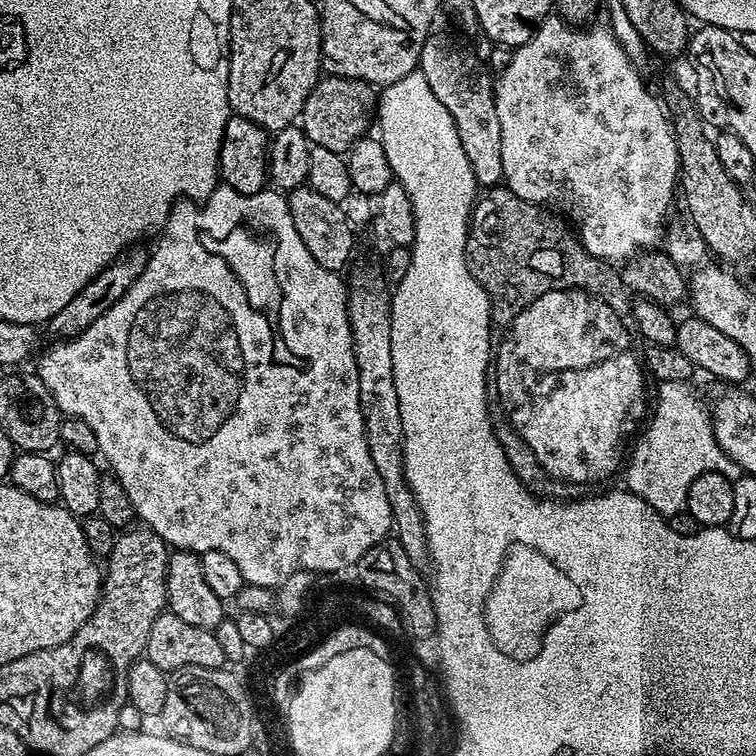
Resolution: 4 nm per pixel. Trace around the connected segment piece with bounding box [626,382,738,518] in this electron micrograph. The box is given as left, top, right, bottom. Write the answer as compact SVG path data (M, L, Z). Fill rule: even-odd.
M666 382L657 387L652 421L641 434L636 449L633 452L631 449L627 461L627 491L642 498L642 502L649 504L659 516L665 518L687 509L690 486L702 474L721 472L732 478L738 472L735 462L718 446L709 409L692 393L692 386L688 382Z

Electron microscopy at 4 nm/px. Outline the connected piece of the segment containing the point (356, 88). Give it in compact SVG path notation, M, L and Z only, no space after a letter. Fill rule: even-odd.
M325 75L317 80L314 90L310 90L310 94L304 103L304 108L300 111L298 124L303 129L310 145L326 146L326 150L334 150L344 154L348 152L356 140L359 140L360 137L363 137L369 131L367 128L371 124L373 127L374 113L377 111L377 108L378 96L374 91L373 85L368 84L365 80L351 80L341 76Z

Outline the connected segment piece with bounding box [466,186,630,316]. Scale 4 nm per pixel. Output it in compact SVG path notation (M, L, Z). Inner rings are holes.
M504 186L487 189L473 203L466 242L466 262L470 274L486 290L487 295L494 292L500 296L500 276L512 280L518 278L526 282L530 286L526 296L524 292L518 292L518 296L508 292L506 296L506 298L530 298L528 302L524 300L522 312L532 308L536 300L544 300L544 296L552 296L552 292L580 292L580 296L588 296L588 300L596 300L596 304L604 304L604 308L608 308L612 316L622 316L622 310L627 309L630 304L630 299L628 300L630 292L621 280L621 273L611 263L602 261L597 256L589 256L575 231L555 211L539 204L526 202Z

